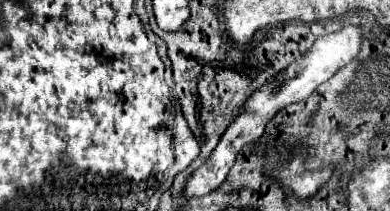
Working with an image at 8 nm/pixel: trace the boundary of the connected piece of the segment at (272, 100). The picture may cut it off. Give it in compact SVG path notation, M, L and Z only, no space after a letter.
M346 25L344 29L340 29L336 33L322 35L322 37L316 39L316 43L304 55L300 55L296 61L292 61L284 71L280 71L264 87L254 91L244 101L234 123L220 137L220 143L212 151L210 159L200 169L196 169L194 175L190 177L190 181L186 183L186 195L206 195L206 193L214 191L214 187L220 187L220 183L226 179L226 175L228 175L230 167L234 165L236 155L242 151L242 147L246 143L256 143L264 135L264 127L268 125L268 121L280 109L284 109L284 107L288 107L296 101L308 99L320 83L328 81L342 65L346 65L350 59L354 59L354 53L360 51L360 41L362 41L362 29L354 27L354 25Z

